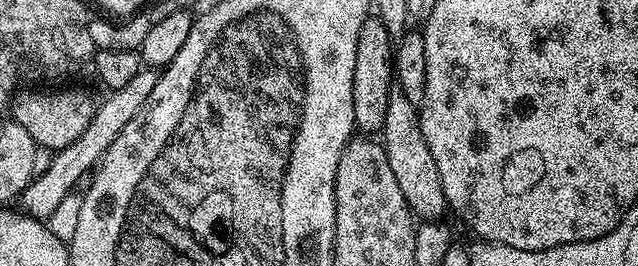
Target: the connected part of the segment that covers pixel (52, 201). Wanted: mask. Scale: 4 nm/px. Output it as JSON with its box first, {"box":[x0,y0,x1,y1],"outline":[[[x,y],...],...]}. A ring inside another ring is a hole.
{"box":[19,67,158,221],"outline":[[[143,67],[137,71],[135,77],[131,77],[131,81],[123,89],[110,92],[107,95],[108,98],[102,104],[101,102],[98,104],[87,129],[71,145],[60,148],[54,154],[56,155],[54,159],[50,161],[49,168],[42,175],[41,172],[34,174],[24,191],[21,192],[19,204],[21,203],[22,209],[20,210],[26,216],[42,221],[49,220],[51,213],[59,209],[59,203],[63,201],[63,197],[72,194],[79,179],[100,162],[106,149],[114,143],[115,137],[126,127],[127,121],[131,121],[138,109],[146,103],[147,97],[151,95],[151,91],[157,84],[158,74],[156,68]]]}

